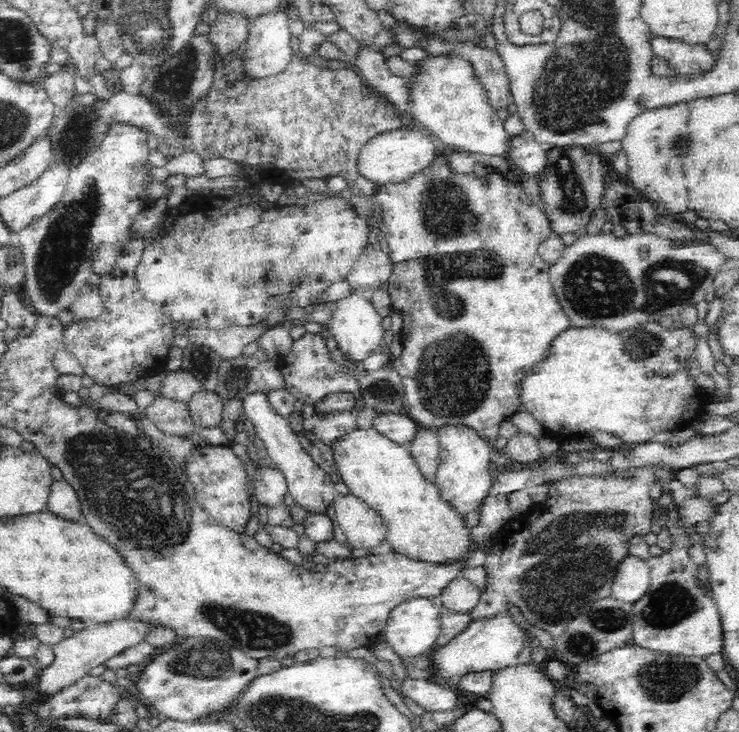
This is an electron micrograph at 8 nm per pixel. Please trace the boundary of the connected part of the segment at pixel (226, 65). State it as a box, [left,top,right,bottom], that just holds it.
[92,51,402,198]

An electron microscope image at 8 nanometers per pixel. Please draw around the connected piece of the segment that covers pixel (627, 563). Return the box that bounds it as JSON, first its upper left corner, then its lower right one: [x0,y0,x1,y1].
[610,554,651,606]

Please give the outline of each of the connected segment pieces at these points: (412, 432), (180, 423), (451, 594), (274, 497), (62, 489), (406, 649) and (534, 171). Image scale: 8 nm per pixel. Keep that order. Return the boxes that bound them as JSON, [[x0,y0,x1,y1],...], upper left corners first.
[[373,413,420,444],[145,397,197,437],[440,576,482,614],[252,466,288,508],[47,478,82,521],[384,599,442,661],[509,134,547,181]]

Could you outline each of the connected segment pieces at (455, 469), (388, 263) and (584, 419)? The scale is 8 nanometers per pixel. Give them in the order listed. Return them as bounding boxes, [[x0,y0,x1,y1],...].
[[434,425,499,515],[346,243,394,292],[521,321,712,446]]

